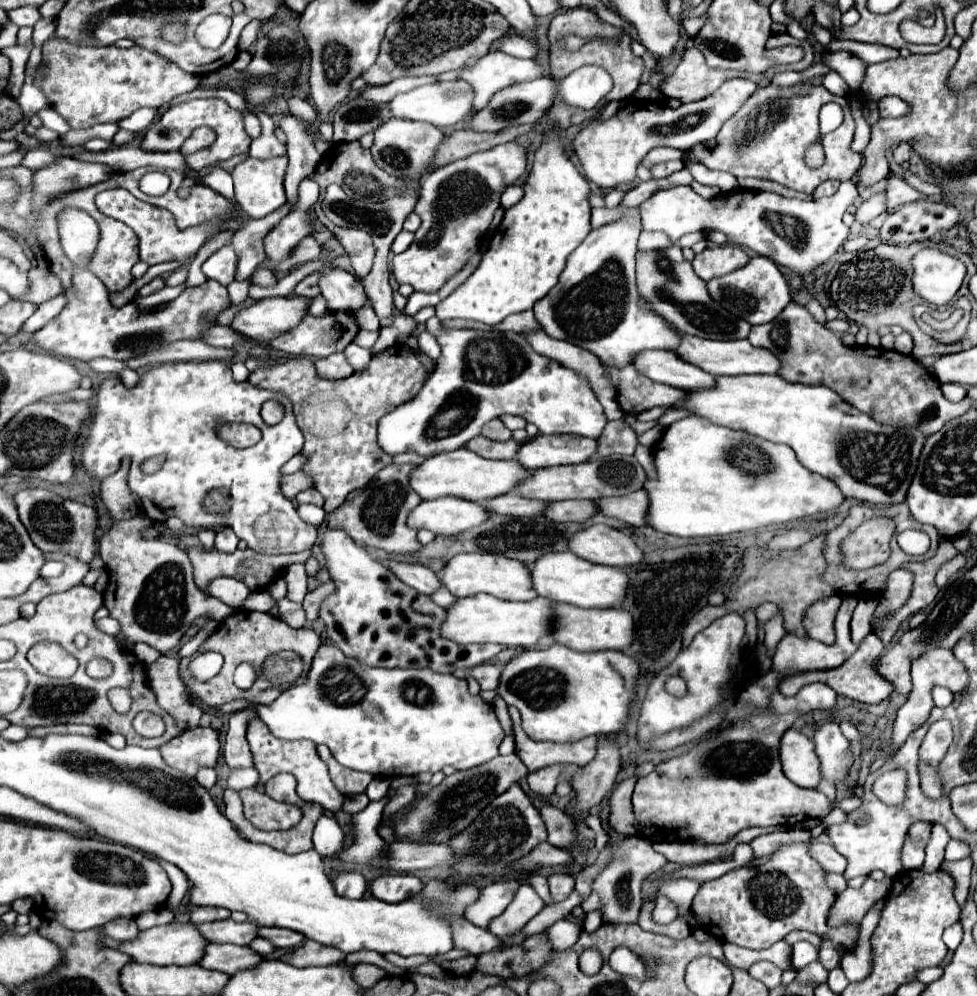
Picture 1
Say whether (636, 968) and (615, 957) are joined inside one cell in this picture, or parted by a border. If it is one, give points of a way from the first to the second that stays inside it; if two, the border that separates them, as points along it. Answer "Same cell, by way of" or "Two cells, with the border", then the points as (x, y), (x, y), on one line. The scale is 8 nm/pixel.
Same cell, by way of (626, 967)

